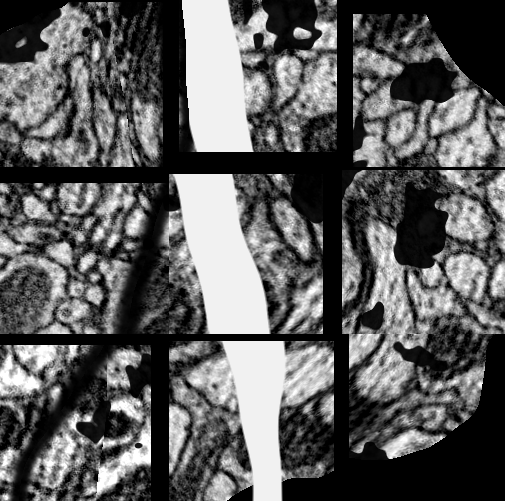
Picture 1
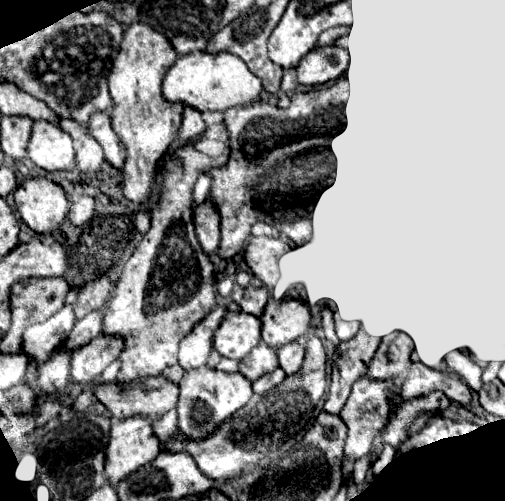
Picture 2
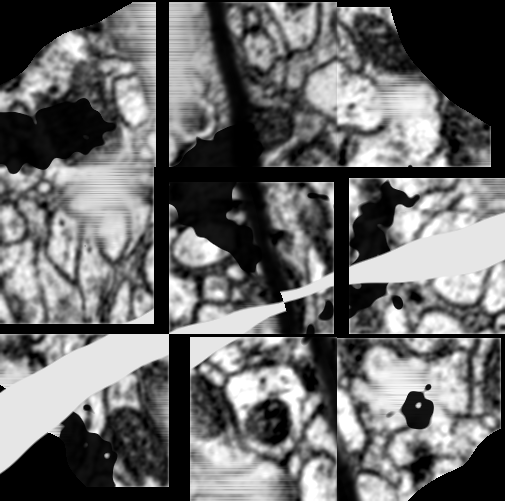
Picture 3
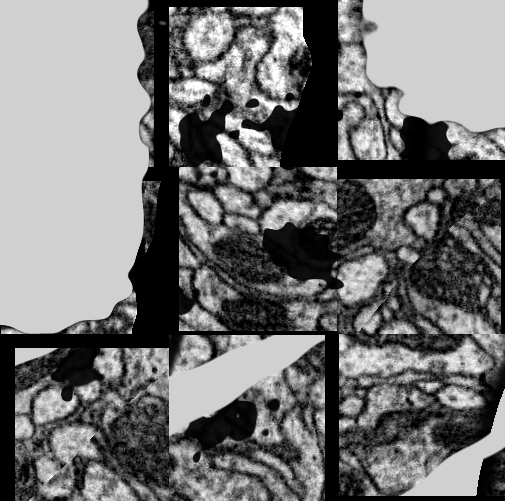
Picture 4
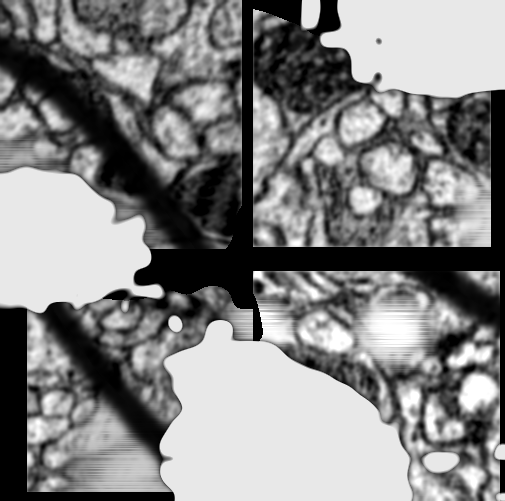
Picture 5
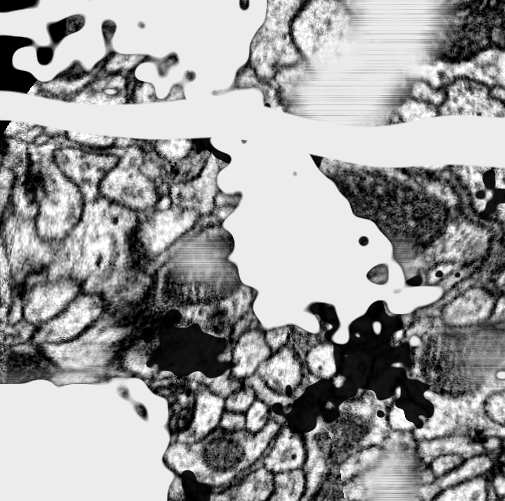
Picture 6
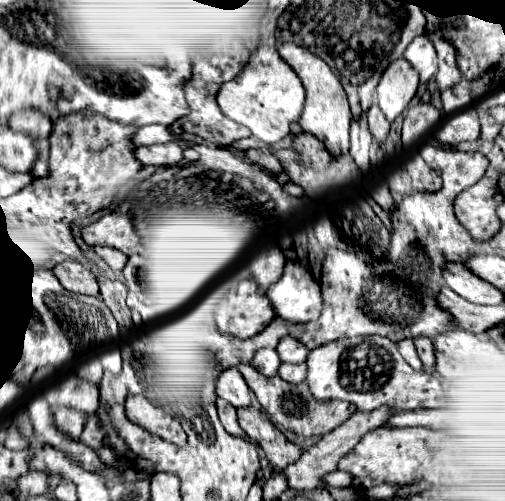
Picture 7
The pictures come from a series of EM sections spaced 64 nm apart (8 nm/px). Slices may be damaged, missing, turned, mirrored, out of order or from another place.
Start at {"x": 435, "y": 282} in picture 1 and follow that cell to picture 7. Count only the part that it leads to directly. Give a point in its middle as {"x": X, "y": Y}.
{"x": 377, "y": 126}

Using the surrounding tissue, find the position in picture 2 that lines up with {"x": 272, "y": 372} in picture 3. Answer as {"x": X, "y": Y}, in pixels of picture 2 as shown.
{"x": 214, "y": 373}

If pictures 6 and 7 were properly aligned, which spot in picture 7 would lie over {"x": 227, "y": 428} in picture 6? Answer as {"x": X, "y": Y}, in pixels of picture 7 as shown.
{"x": 295, "y": 375}

